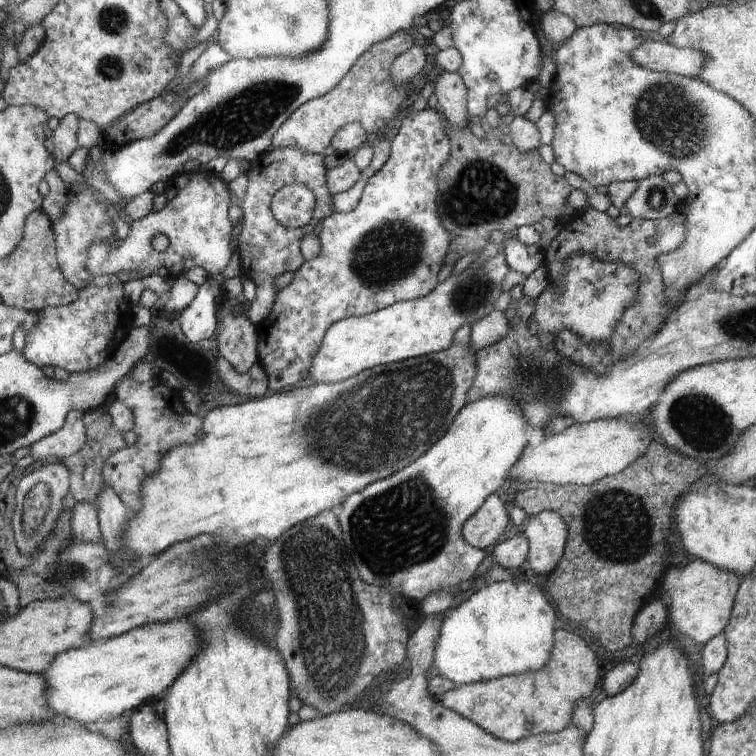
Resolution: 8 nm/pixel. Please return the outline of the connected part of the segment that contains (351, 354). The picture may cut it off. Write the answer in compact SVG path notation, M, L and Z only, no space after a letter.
M500 252L480 266L470 264L463 272L452 274L427 296L396 302L366 316L352 316L334 322L326 330L320 350L312 358L309 383L343 382L374 366L446 350L452 344L456 330L462 326L471 328L494 311L494 304L503 293L500 288L502 280L510 270L504 254Z

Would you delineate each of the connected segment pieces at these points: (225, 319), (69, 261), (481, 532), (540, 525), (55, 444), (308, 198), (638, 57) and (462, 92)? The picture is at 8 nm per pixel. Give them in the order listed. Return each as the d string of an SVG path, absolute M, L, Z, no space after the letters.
M223 295L222 304L217 304L218 327L220 332L216 339L214 351L221 355L239 374L245 374L254 365L259 363L258 332L256 326L243 314L234 316L232 310L237 308L237 301L228 301Z
M66 188L68 190L68 204L64 208L64 214L56 222L53 222L55 250L62 275L72 286L80 290L86 288L88 282L94 278L86 268L88 248L98 240L102 244L117 244L118 240L112 218L108 216L108 212L102 202L98 200L98 196L94 196L90 190L76 193L70 188Z
M502 493L490 494L479 510L462 526L462 536L472 547L485 550L498 542L510 523L510 511Z
M541 508L536 516L528 517L524 536L529 543L526 566L538 575L548 576L559 566L568 538L568 526L560 514Z
M70 410L61 430L30 446L30 455L34 462L47 460L50 456L68 458L76 454L86 439L84 422L80 410Z
M304 184L282 186L272 202L273 217L284 228L304 228L314 216L316 196Z
M644 40L638 48L630 50L630 58L636 66L654 72L696 77L706 66L704 54L698 50L682 49L666 42Z
M443 72L434 81L434 95L438 98L438 109L454 128L469 128L466 122L466 86L460 74Z

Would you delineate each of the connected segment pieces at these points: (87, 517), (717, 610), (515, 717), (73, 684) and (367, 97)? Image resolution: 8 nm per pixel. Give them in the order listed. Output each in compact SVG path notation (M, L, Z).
M76 502L72 506L70 526L74 539L78 542L100 542L101 530L97 518L97 508L90 502Z
M688 558L681 567L670 568L662 583L668 584L669 588L666 600L670 598L670 622L696 644L706 646L708 640L722 634L728 625L740 583L736 574L710 566L700 558Z
M562 623L554 630L554 647L550 659L542 670L526 672L526 674L516 674L516 676L504 676L489 682L480 682L458 686L454 690L442 694L438 702L454 710L460 716L468 718L473 724L480 726L492 736L496 736L502 742L518 742L524 738L543 734L561 732L572 724L572 710L578 700L589 700L593 691L597 690L600 679L600 668L596 654L588 647L588 644L581 636L570 632Z
M188 618L142 626L104 644L89 643L60 652L42 672L46 678L46 704L54 718L90 724L109 722L136 706L158 698L182 674L198 652L198 632Z
M402 32L392 34L390 38L376 42L354 62L348 74L332 90L316 96L302 104L272 138L272 149L300 148L312 154L323 155L331 146L334 134L350 122L360 122L368 134L380 133L389 120L396 117L405 100L412 98L414 89L404 84L394 86L390 76L390 66L395 58L404 54L414 45L412 36Z

